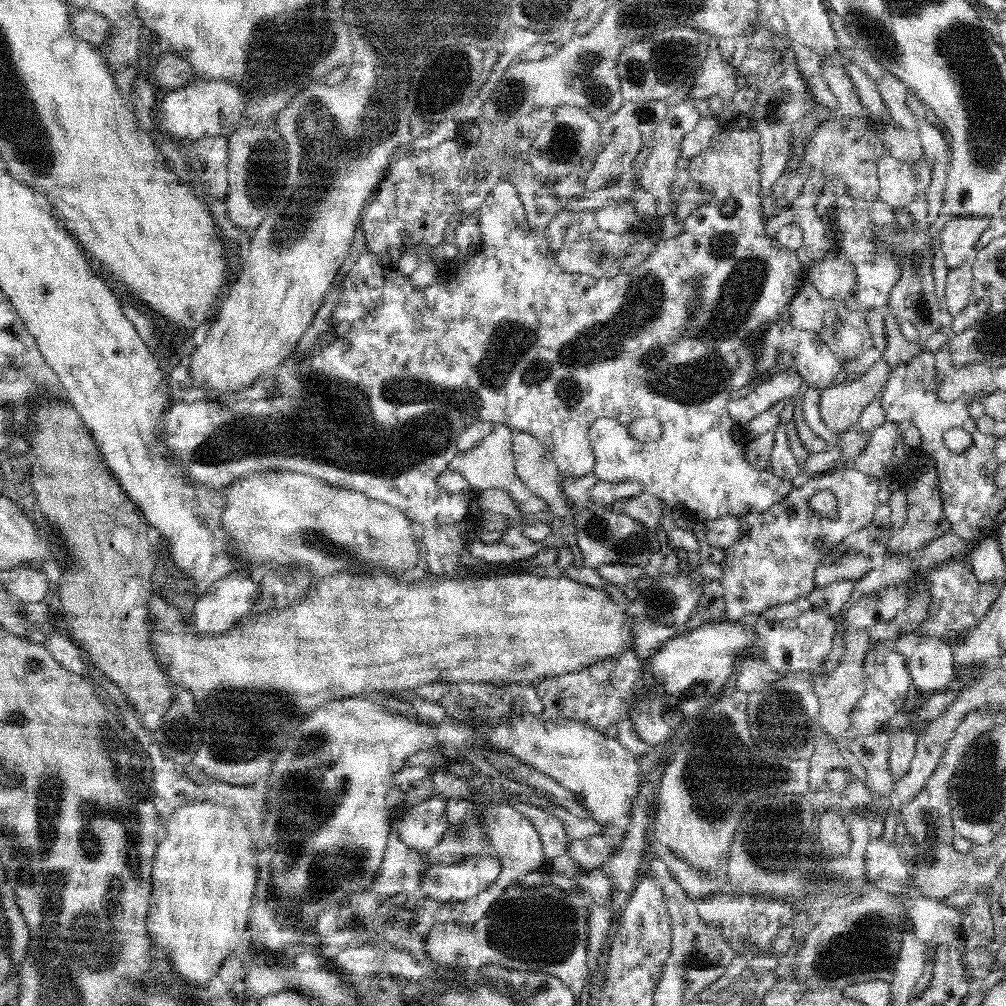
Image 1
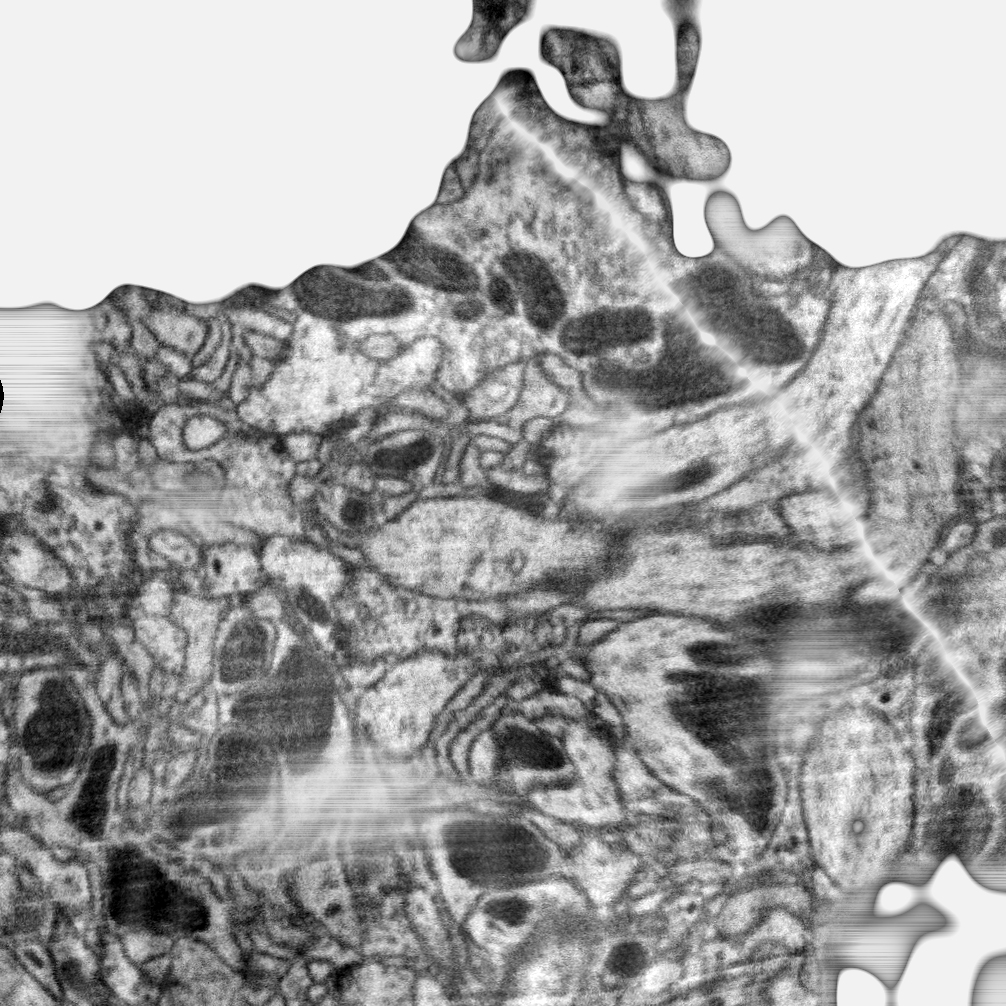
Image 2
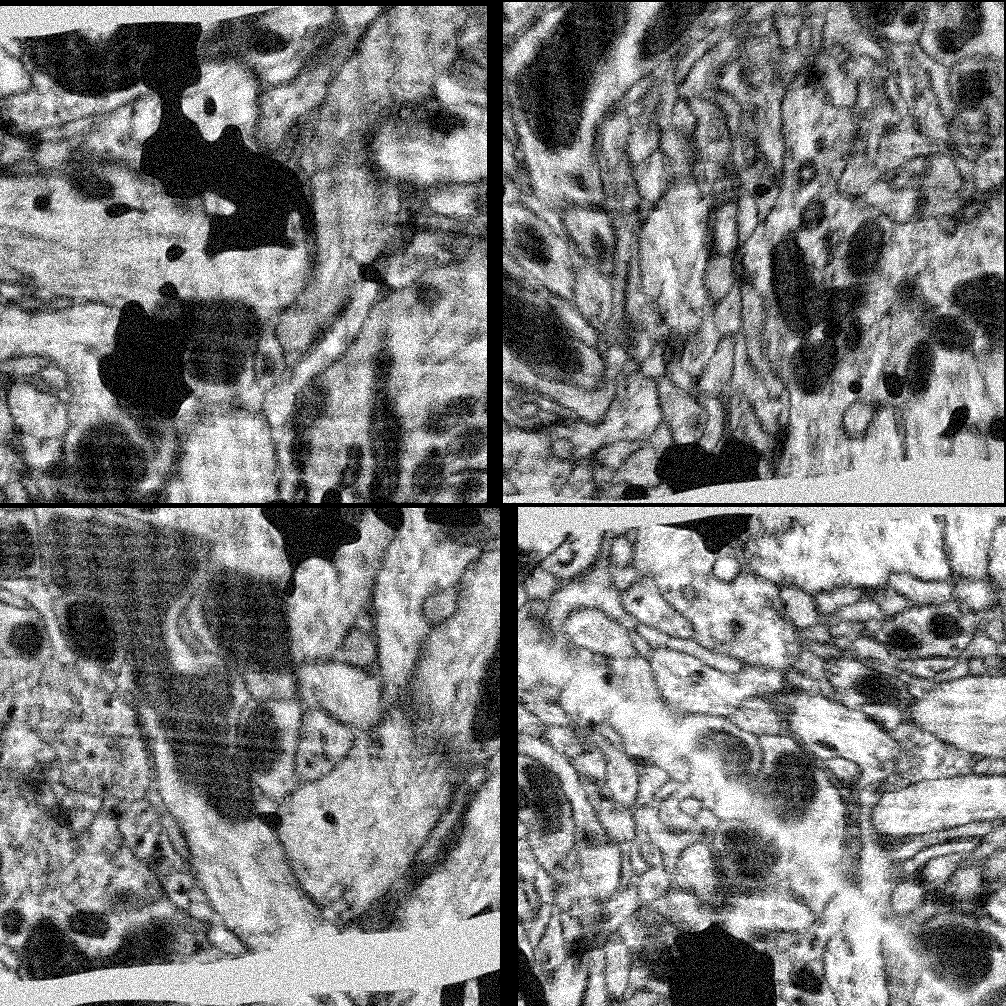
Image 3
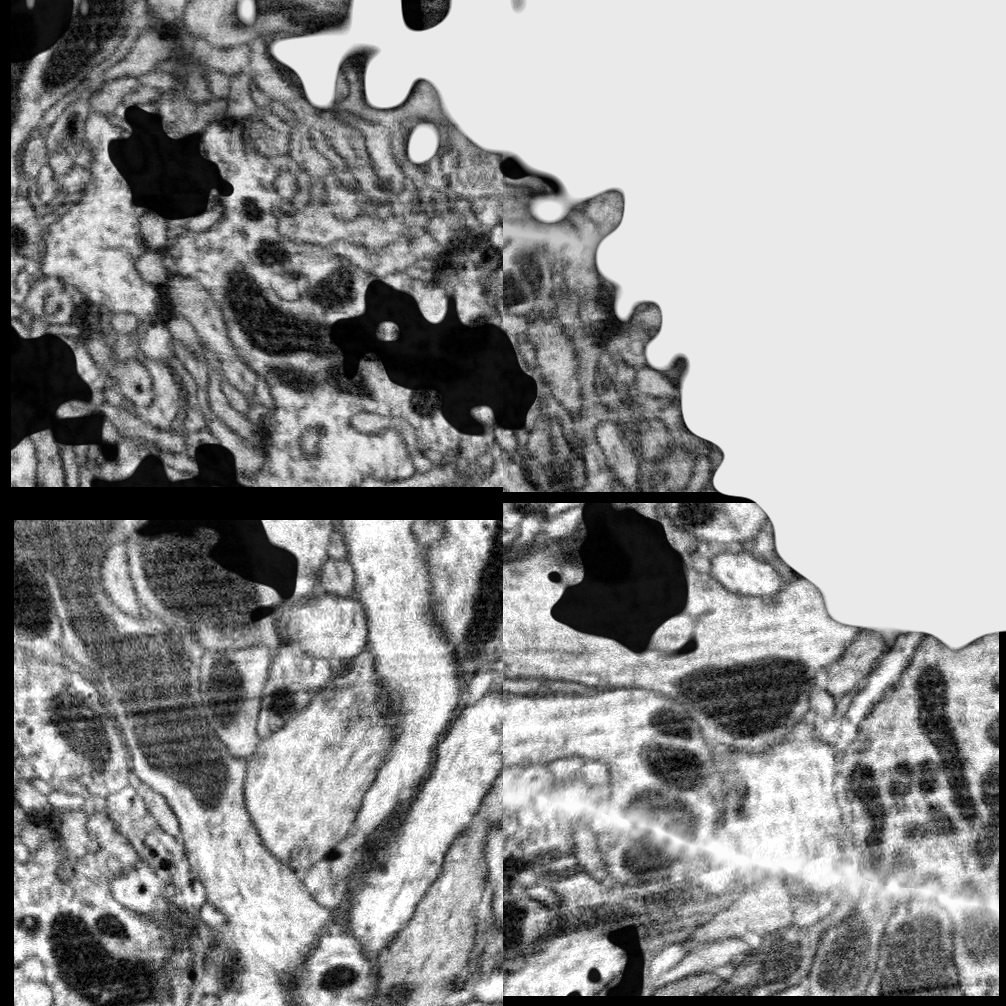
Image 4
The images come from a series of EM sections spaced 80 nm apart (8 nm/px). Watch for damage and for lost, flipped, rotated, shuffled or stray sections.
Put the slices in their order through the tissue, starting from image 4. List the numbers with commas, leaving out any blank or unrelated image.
4, 3, 1, 2

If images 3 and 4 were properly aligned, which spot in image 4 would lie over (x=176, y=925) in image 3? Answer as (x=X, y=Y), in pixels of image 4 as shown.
(x=179, y=907)

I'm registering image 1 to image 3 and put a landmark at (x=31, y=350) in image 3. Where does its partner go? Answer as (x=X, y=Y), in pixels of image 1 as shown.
(x=431, y=757)

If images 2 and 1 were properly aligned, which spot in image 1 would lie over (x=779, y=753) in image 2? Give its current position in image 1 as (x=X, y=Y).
(x=264, y=847)

